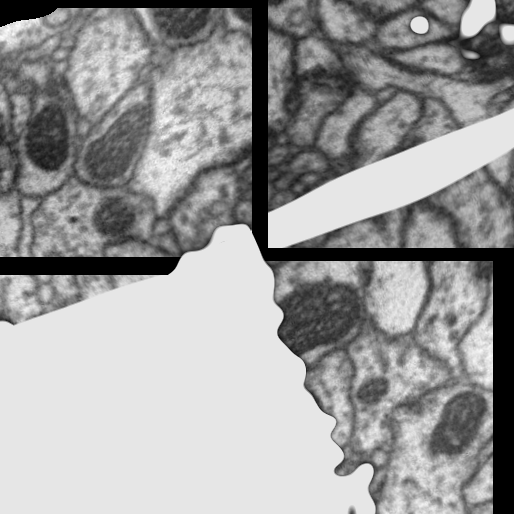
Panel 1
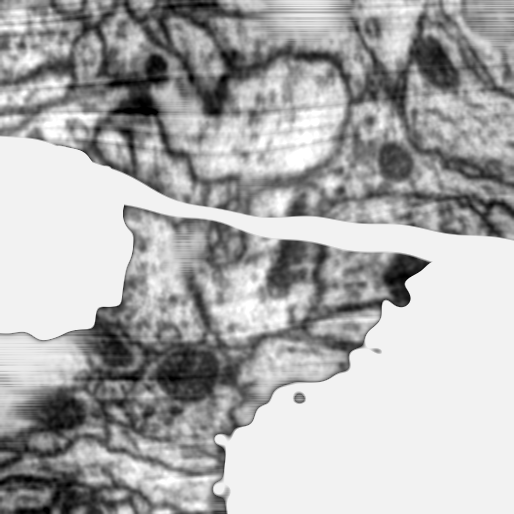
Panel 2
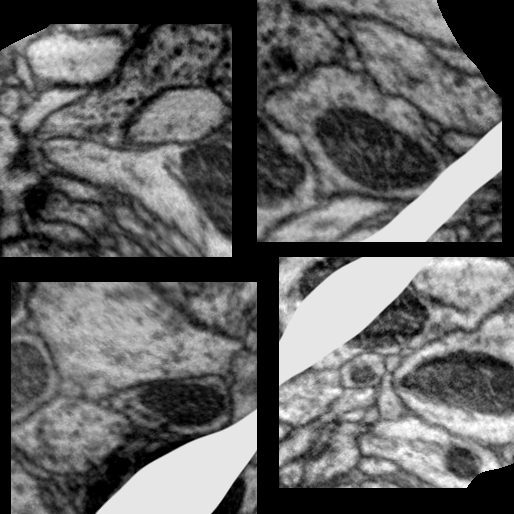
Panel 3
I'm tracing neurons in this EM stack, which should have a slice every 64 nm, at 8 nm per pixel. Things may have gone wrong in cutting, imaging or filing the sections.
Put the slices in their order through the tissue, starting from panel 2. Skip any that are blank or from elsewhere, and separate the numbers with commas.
2, 1, 3

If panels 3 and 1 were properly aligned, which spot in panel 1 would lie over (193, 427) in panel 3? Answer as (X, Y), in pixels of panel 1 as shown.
(80, 161)

